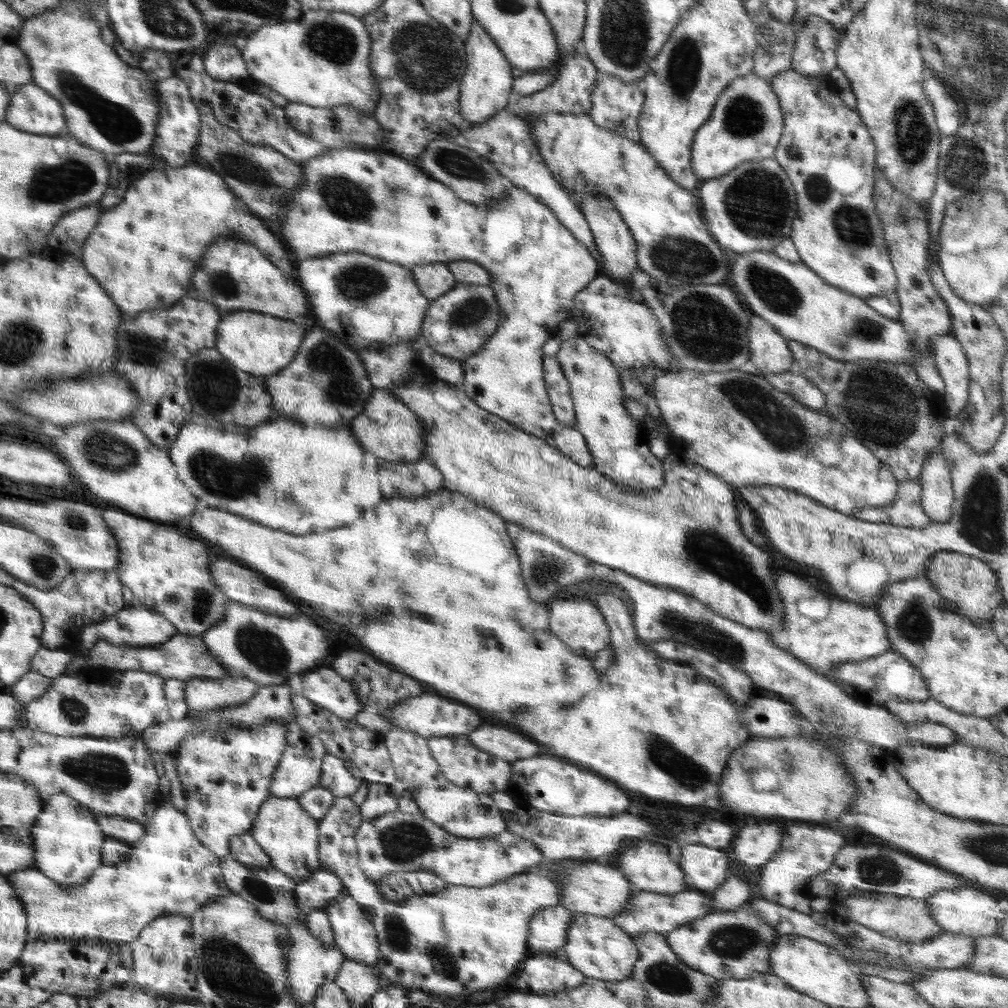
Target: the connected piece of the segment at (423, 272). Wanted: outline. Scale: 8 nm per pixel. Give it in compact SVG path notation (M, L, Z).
M428 263L411 268L420 293L432 302L458 284L446 263Z

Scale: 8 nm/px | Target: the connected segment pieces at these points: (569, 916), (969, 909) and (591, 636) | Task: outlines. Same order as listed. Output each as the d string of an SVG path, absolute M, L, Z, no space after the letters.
M562 905L542 907L541 911L529 920L530 937L527 946L531 954L560 955L567 942L574 914L574 911Z
M952 888L950 890L940 890L928 898L924 898L928 903L931 916L943 931L971 936L976 939L981 936L996 935L1000 922L1006 919L1006 912L998 906L998 900L994 896L988 896L984 892L972 890L972 888Z
M562 600L562 602L549 603L550 606L550 632L554 633L563 643L566 643L576 655L594 659L596 653L610 645L610 627L602 611L592 604L590 600Z

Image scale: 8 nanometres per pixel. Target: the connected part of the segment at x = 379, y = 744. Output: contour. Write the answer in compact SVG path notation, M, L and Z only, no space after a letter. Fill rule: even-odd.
M304 673L292 674L287 682L292 687L292 705L296 709L296 724L303 735L318 737L328 753L354 764L365 781L391 786L396 777L390 761L390 751L384 744L384 735L375 734L354 720L340 718L328 709L308 700L302 694L303 675Z

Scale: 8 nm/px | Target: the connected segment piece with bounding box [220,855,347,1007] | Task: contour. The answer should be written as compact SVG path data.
M230 855L220 859L220 868L224 882L232 893L250 901L261 918L288 930L288 936L292 942L286 946L286 978L290 986L290 996L298 1004L311 1007L312 1000L316 998L322 984L336 980L338 970L347 958L336 944L326 945L322 943L322 939L312 936L308 931L308 917L303 915L301 908L298 907L296 892L294 892L299 882L272 866L247 867L233 860Z

